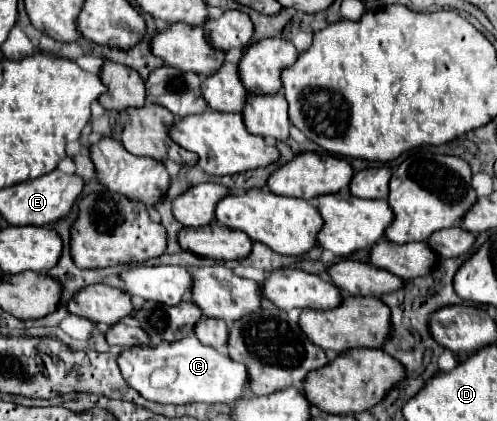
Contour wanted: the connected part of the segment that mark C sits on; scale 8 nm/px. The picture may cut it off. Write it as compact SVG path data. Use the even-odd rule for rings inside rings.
M186 336L178 342L160 342L156 346L132 346L118 354L118 366L126 382L146 400L158 404L190 404L190 402L222 402L234 404L246 392L246 370L230 360L228 354L202 346L198 338Z

